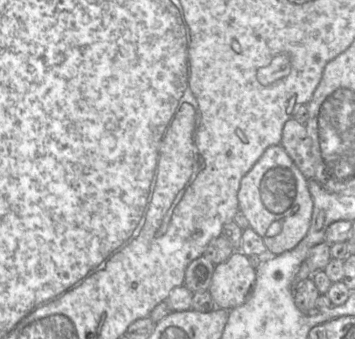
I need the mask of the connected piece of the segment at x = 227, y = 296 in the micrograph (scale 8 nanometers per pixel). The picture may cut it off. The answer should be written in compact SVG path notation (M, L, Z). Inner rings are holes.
M235 250L223 263L215 266L209 292L216 308L230 311L243 305L251 296L256 269L240 250Z

